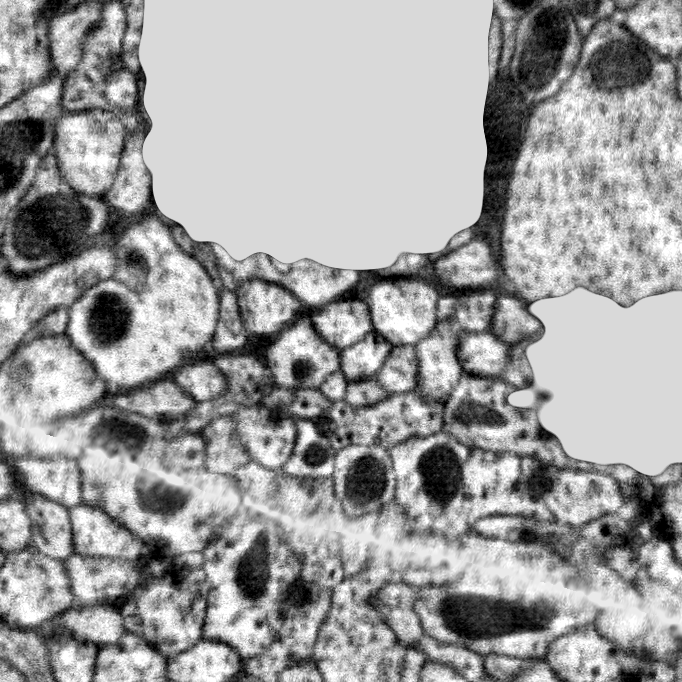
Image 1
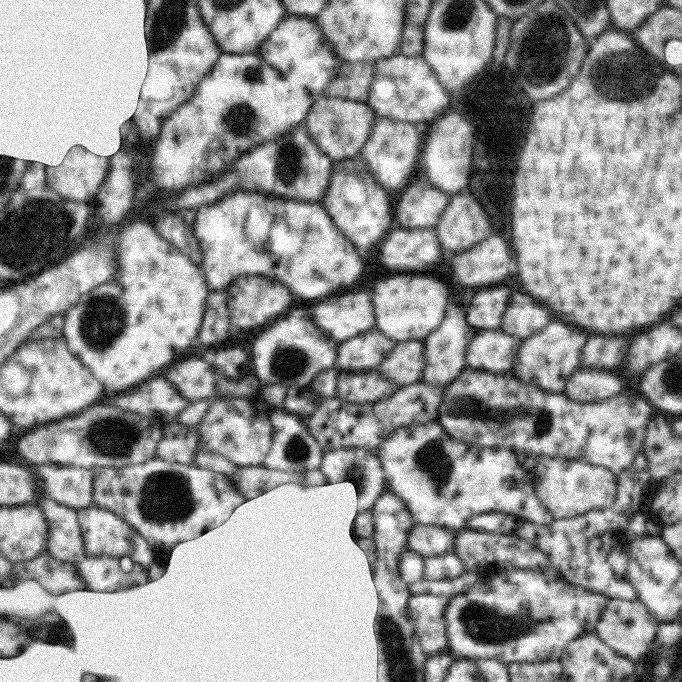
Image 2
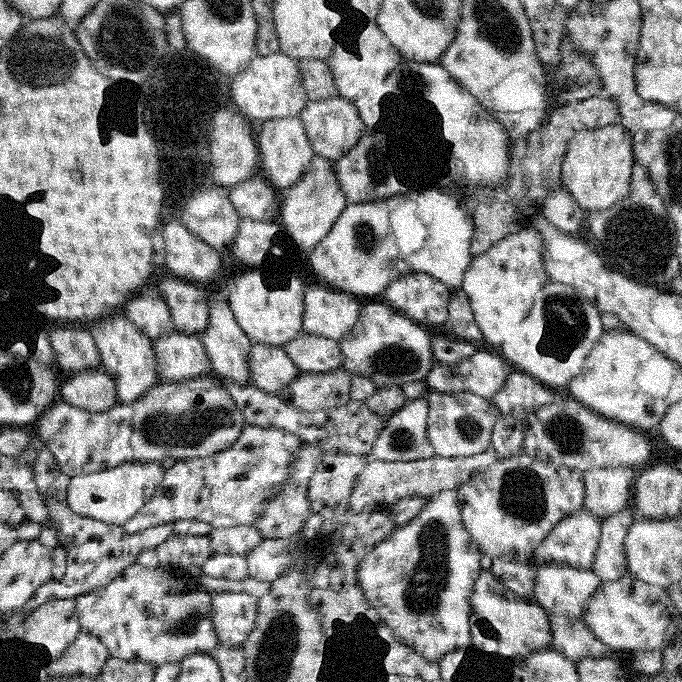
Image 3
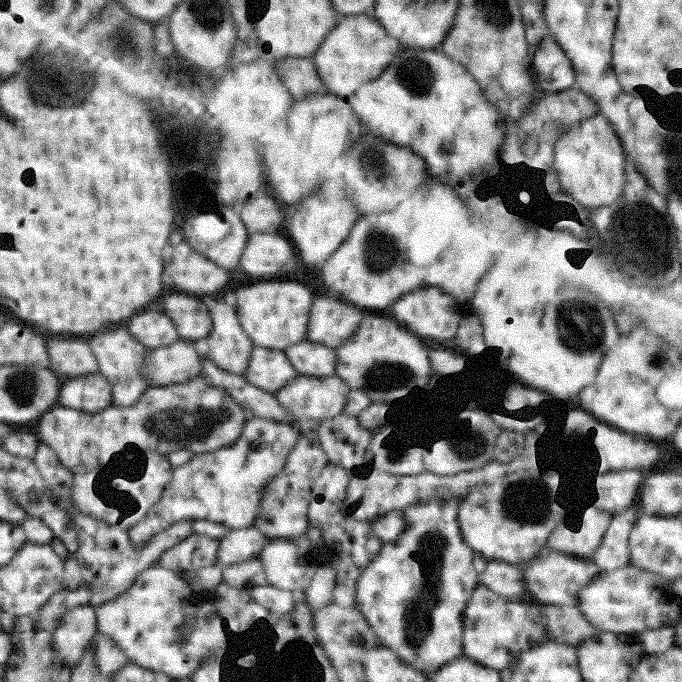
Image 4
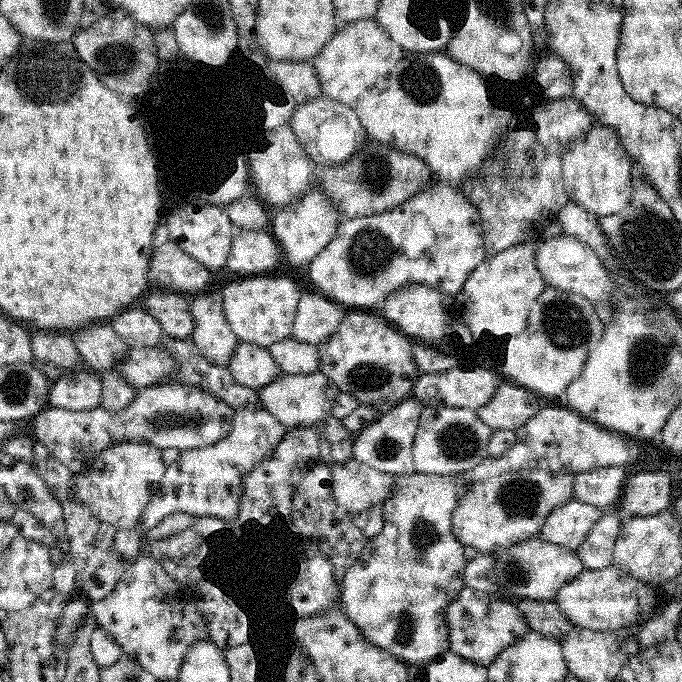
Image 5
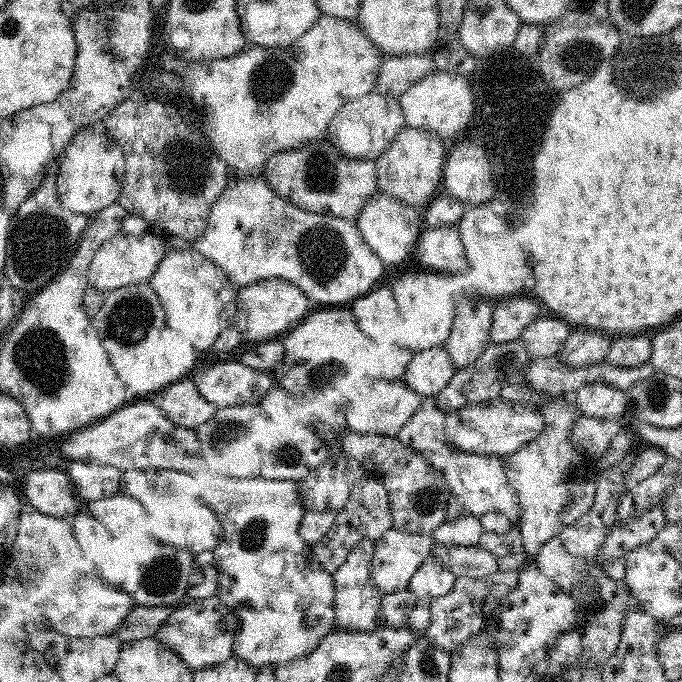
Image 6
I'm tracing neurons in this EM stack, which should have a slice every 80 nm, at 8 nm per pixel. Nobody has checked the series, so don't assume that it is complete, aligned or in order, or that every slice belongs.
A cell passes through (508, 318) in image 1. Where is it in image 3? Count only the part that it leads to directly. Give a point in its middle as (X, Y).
(154, 315)

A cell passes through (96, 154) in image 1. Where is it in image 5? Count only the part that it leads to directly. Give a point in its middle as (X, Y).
(598, 174)

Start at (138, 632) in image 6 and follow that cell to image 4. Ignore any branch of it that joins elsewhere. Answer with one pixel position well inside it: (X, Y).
(566, 624)

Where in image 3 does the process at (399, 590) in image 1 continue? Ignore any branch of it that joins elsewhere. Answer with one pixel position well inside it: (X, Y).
(233, 612)

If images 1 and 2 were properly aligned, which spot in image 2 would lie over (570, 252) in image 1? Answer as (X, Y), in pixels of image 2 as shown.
(573, 245)

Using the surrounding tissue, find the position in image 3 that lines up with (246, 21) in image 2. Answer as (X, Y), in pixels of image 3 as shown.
(419, 30)

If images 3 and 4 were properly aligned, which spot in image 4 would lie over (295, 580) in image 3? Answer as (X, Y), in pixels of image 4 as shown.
(309, 590)

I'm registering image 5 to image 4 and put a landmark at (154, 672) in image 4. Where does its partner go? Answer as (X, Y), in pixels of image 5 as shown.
(145, 668)

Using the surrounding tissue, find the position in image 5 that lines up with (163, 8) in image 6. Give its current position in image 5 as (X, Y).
(524, 13)

